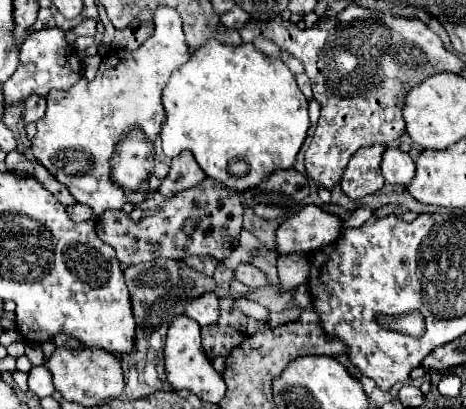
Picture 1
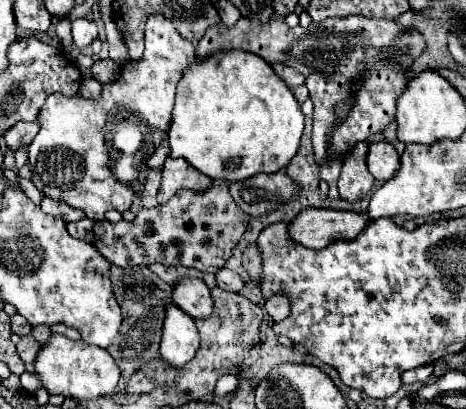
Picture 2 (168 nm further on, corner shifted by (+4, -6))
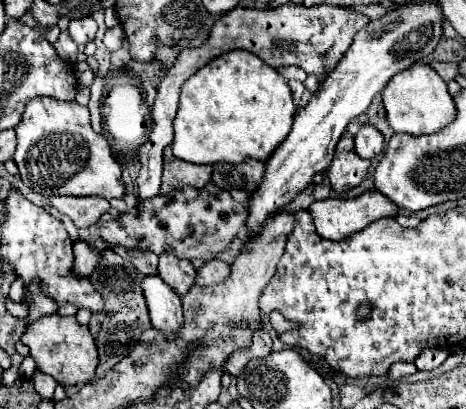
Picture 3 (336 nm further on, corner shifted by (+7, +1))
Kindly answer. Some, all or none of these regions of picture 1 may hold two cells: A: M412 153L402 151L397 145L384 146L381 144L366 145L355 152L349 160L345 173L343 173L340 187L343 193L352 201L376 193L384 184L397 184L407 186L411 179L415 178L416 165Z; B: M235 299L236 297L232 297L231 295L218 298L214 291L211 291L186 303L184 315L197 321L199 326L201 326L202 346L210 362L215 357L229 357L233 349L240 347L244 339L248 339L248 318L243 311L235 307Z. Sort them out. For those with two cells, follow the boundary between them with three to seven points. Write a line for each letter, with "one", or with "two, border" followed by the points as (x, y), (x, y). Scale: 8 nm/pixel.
A: two, border (386, 146), (383, 149), (379, 163), (380, 174), (385, 181)
B: two, border (219, 298), (218, 318), (214, 322), (201, 327)

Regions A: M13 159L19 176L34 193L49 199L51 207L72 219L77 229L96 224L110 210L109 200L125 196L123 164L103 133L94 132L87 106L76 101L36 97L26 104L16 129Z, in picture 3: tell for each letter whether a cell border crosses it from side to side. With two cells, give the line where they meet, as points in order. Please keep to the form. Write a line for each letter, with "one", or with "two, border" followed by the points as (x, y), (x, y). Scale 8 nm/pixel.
A: two, border (48, 198), (52, 195), (99, 195), (108, 200)

